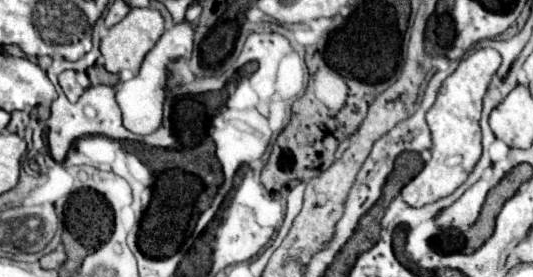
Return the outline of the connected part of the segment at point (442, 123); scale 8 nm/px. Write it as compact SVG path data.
M477 49L465 59L461 59L459 67L443 81L437 93L437 101L427 111L427 125L431 129L431 161L415 175L403 189L401 199L411 207L423 207L441 197L451 195L473 171L475 163L481 157L481 101L487 91L487 85L495 71L501 65L501 55L495 49Z

